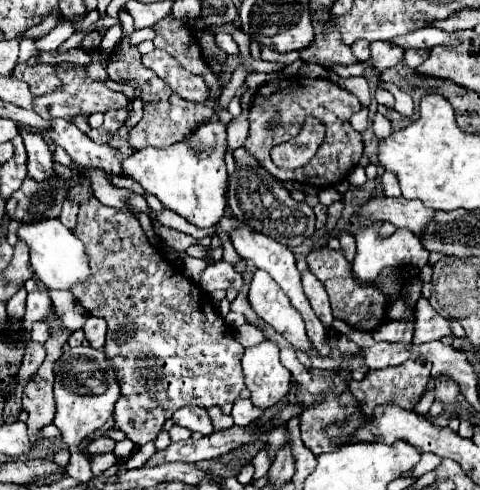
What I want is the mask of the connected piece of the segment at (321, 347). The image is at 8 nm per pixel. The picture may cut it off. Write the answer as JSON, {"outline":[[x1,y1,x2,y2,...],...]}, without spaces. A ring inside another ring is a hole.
{"outline":[[250,227,232,229,232,231,230,231,230,239,232,239,232,245,234,245,236,253,238,253,242,259,252,261,258,269,266,271,266,273,280,285,280,289,290,297,292,305,298,309,298,313,302,315,302,319,304,319,304,323,306,323,306,331,308,331,308,337,310,337,314,349,316,349,322,357,328,357,328,355,332,353,332,347,330,347,330,343,328,343,328,333,326,333,322,321,318,321,318,317,314,315,314,311,312,311,312,307,310,307,310,301,308,301,306,295,304,295,304,289,302,289,302,275,300,275,300,271,296,269,296,259,294,259,294,255,292,255,292,251,290,251,286,245,280,245,278,241,272,241,272,239,266,237,266,235,262,235,262,233,258,233,258,231,252,231]]}

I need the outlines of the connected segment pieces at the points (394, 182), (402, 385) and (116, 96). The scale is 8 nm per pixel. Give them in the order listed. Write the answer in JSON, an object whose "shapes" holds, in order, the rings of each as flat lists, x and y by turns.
{"shapes":[[[384,173,382,175,382,191,386,197,398,197,400,195,400,185,398,185,398,179,394,173]],[[410,359,402,365,396,367,386,367,386,369,376,369,376,371,368,371,366,377,362,381,352,381,348,385,350,393,358,399,358,403,362,405,362,413,370,415,374,407,378,405,398,405,402,409,412,409,418,399,422,397,422,393,428,389,430,383,430,369,432,365,424,359]],[[74,65,70,69,62,69,58,71,58,79,62,81,62,85,52,91,52,93,44,93,40,97,34,97,34,111,42,117,42,119,56,119,62,117,66,121,72,121,72,117,76,115,86,115,90,117,92,113,106,113,112,109,122,109,128,105,128,97,124,93,116,93,110,91,102,81,94,81,88,77,86,67]]]}

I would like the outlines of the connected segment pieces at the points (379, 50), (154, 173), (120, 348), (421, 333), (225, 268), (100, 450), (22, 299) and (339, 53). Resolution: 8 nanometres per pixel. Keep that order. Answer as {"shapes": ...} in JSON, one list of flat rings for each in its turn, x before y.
{"shapes":[[[374,41,370,43,372,49,372,69,376,73,386,71,388,67,394,67,398,61,402,61,404,49,398,45,392,45,388,41]],[[212,119,198,125,180,143,174,143,164,149,144,147,136,151,122,161,122,169,130,179,138,181,146,193,156,195,166,209,176,211,188,223,200,229,208,229,216,225,226,211,226,151,226,123,222,123,220,119]],[[92,197,88,203,80,205,74,235,86,247,86,255,90,259,90,277,84,283,74,285,70,291,90,315,104,317,108,323,102,351,110,361,120,385,114,427,120,429,136,447,142,447,148,441,154,441,166,419,186,405,208,409,212,405,236,401,240,391,246,387,240,367,244,347,236,341,234,331,226,325,224,317,216,313,212,299,208,301,206,293,192,279,176,273,174,267,162,259,158,249,150,243,148,235,140,227,138,219,130,211,106,207]],[[420,299,416,305,416,327,414,327,414,339,412,343,428,343,434,339,442,339,446,335,452,335,450,321,440,317,430,301]],[[218,261,214,265,208,265,200,277,198,283,206,293,208,287,226,287,226,289,238,289,238,293,244,289,244,279,240,273,234,273,234,267,226,261]],[[96,437,88,443,86,449,90,455,104,455,104,453,112,453,114,445,116,445,116,441,112,441,108,437]],[[20,287,8,301,6,301,6,309,8,309,8,317,10,319,22,319,24,313,24,305,26,305,26,289]],[[314,21,316,41,300,51,300,59,306,61,306,63,318,63,322,67,330,67,334,63,342,63,342,65,358,63,358,59,350,53,350,47,342,45,336,29,332,29,332,31,322,35,322,31,328,29,328,25,330,25,330,21,324,23,324,25,318,25]]]}

